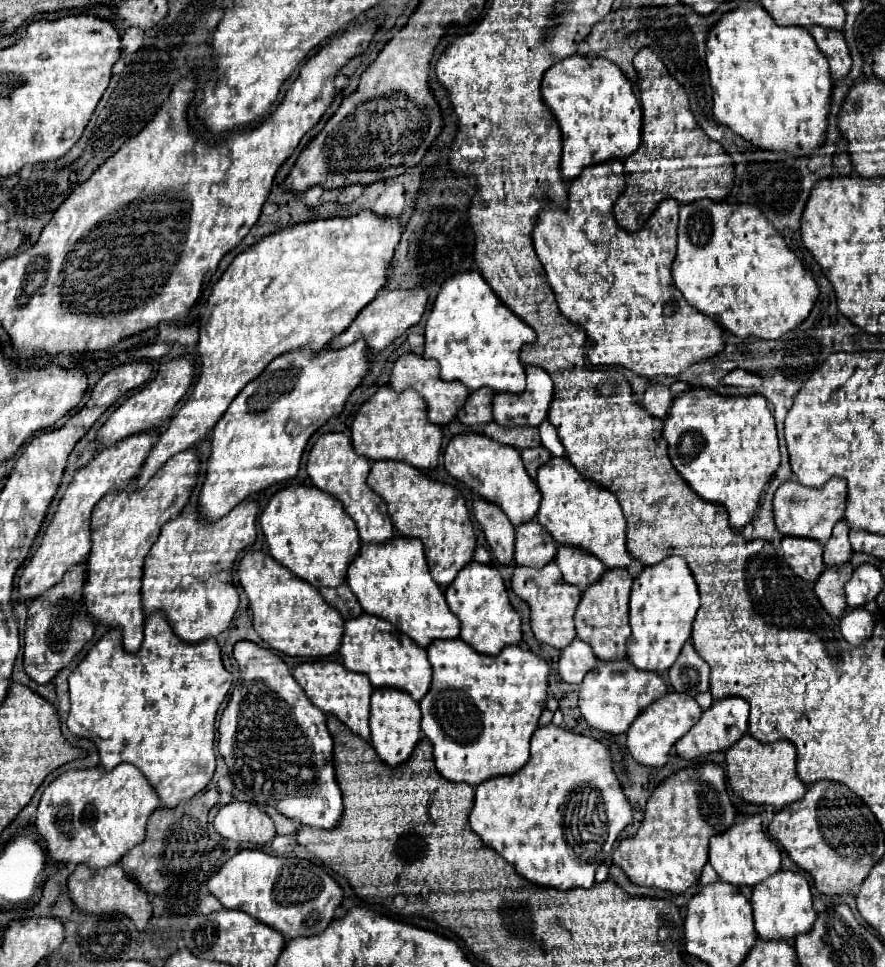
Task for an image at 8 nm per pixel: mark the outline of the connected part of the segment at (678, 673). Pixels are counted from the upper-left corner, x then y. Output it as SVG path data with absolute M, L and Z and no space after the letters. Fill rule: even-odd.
M685 643L681 655L669 669L669 681L677 693L699 695L709 691L709 665L699 657L693 643Z

